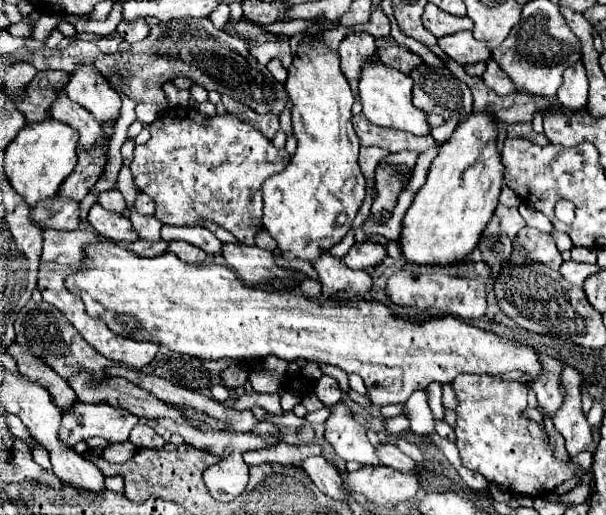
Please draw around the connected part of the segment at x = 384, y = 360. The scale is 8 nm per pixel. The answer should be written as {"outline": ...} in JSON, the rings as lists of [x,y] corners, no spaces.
{"outline":[[[105,240],[105,242],[91,242],[89,246],[83,246],[83,252],[85,252],[85,260],[83,260],[83,270],[77,270],[75,274],[67,276],[65,278],[65,286],[69,292],[73,292],[75,296],[79,296],[87,308],[87,314],[93,316],[93,318],[101,318],[105,320],[107,328],[117,334],[117,336],[123,336],[123,338],[135,338],[137,342],[155,342],[155,344],[165,344],[167,348],[171,348],[173,352],[179,352],[179,354],[189,354],[189,356],[195,356],[195,358],[205,358],[205,360],[219,360],[219,358],[239,358],[239,360],[255,360],[255,358],[267,358],[269,354],[275,354],[287,362],[295,362],[297,358],[303,358],[303,360],[309,360],[309,362],[325,362],[325,364],[331,364],[331,366],[339,366],[341,370],[345,370],[347,374],[355,372],[359,374],[363,380],[365,380],[365,386],[367,386],[367,396],[371,398],[373,404],[379,404],[379,406],[385,406],[385,404],[397,404],[397,402],[407,402],[407,398],[413,394],[413,390],[425,390],[431,382],[453,382],[457,374],[491,374],[491,376],[501,376],[505,372],[513,372],[513,370],[523,370],[523,378],[521,382],[523,384],[529,384],[531,380],[535,380],[539,374],[541,374],[541,366],[539,366],[539,360],[537,360],[537,354],[533,348],[529,348],[527,344],[515,340],[515,338],[499,338],[499,336],[493,336],[491,332],[485,332],[481,328],[475,328],[471,324],[465,324],[457,318],[441,318],[441,320],[429,320],[429,322],[423,322],[423,324],[413,324],[409,320],[399,320],[391,314],[391,310],[385,306],[385,304],[379,304],[379,302],[323,302],[323,304],[317,304],[305,296],[301,296],[299,292],[291,292],[291,290],[261,290],[261,288],[251,288],[251,286],[245,286],[243,282],[239,282],[239,278],[235,276],[235,272],[227,266],[221,266],[221,264],[215,264],[215,262],[209,262],[209,264],[189,264],[189,262],[181,262],[173,252],[167,252],[167,254],[161,254],[161,256],[155,256],[155,258],[139,258],[137,254],[133,254],[125,244],[115,244],[113,240]]]}

